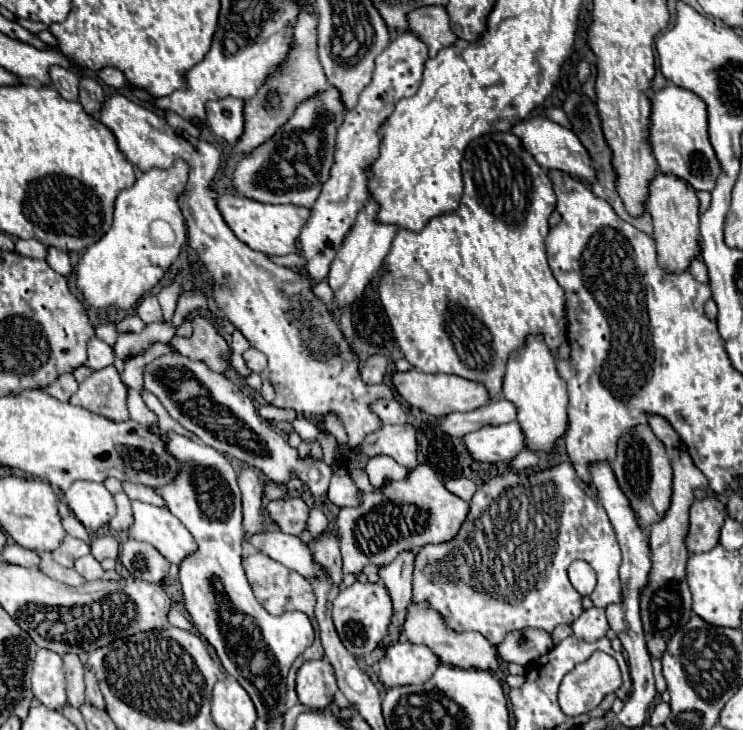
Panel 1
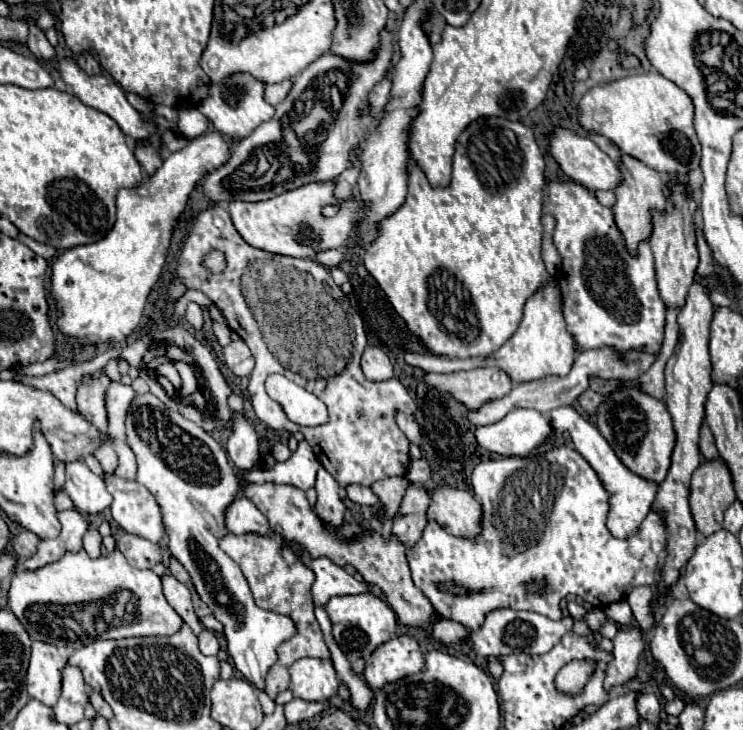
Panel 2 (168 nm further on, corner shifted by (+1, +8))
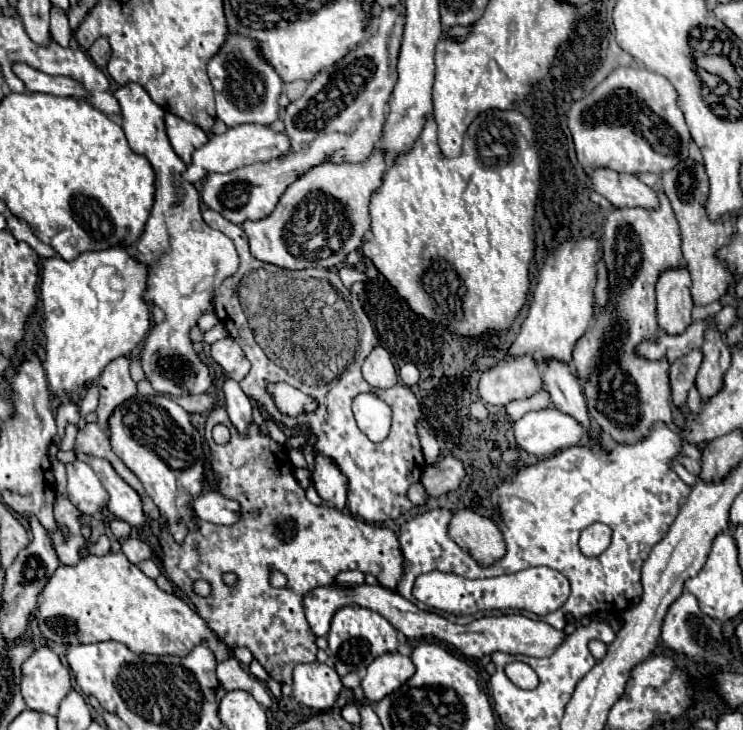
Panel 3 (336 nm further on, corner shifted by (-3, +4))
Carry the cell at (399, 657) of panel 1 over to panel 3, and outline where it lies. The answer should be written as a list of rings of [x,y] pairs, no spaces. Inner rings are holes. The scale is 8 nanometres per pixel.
[[[387,653],[377,657],[369,667],[367,675],[361,679],[361,689],[365,699],[377,703],[391,691],[397,691],[411,675],[415,667],[411,667],[409,655],[401,653]]]

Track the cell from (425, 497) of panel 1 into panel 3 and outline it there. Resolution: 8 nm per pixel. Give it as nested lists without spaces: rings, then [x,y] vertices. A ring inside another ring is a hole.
[[[461,509],[455,513],[449,535],[483,567],[493,565],[505,555],[505,541],[497,525],[473,509]]]

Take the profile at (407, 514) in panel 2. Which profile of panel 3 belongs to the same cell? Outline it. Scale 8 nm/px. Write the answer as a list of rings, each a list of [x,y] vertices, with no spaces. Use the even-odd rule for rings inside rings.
[[[447,455],[443,457],[435,467],[425,467],[423,469],[423,479],[421,483],[427,489],[427,495],[439,497],[447,491],[453,491],[459,487],[459,483],[465,477],[465,465],[461,459]]]

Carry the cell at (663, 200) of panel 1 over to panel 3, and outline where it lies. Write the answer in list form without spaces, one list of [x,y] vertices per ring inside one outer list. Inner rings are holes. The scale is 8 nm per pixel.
[[[685,267],[679,271],[665,271],[659,277],[659,283],[657,283],[657,323],[659,323],[659,329],[665,331],[667,335],[679,335],[691,325],[693,299],[691,299],[689,287],[691,287],[691,277]]]

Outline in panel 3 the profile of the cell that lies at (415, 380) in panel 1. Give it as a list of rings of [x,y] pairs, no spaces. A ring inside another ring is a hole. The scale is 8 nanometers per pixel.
[[[531,355],[507,359],[507,361],[495,365],[491,371],[485,371],[479,379],[479,395],[489,405],[507,405],[515,399],[529,399],[541,389],[543,389],[541,369],[539,369],[539,363]]]

